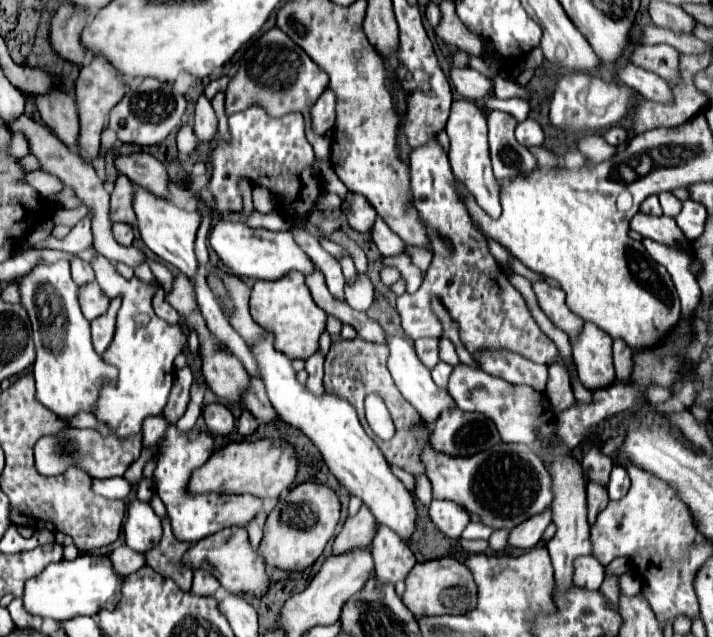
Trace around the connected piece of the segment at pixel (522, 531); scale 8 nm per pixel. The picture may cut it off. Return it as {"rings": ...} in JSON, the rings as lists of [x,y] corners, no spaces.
{"rings":[[[546,509],[544,513],[534,515],[532,519],[520,523],[518,527],[514,527],[510,531],[510,535],[508,535],[508,547],[522,549],[522,551],[532,549],[540,541],[542,533],[544,533],[544,529],[548,527],[550,521],[552,521],[552,513],[550,513],[550,509]]]}

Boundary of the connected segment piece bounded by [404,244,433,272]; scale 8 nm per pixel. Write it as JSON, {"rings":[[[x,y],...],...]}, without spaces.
{"rings":[[[406,244],[404,251],[409,253],[415,266],[423,272],[427,271],[433,258],[433,253],[429,249]]]}

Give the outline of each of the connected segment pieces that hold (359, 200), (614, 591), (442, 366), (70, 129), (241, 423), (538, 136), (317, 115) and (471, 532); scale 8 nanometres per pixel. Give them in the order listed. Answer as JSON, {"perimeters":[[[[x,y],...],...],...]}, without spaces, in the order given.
{"perimeters":[[[[348,193],[342,201],[342,209],[344,209],[344,215],[350,223],[352,229],[360,231],[360,233],[366,233],[372,229],[378,213],[374,211],[374,207],[364,199],[364,195],[356,195],[356,193]]],[[[606,575],[606,577],[604,577],[604,583],[602,583],[602,587],[600,587],[600,591],[608,597],[610,607],[612,607],[612,609],[618,609],[618,595],[620,595],[618,575]]],[[[438,363],[434,369],[432,369],[432,379],[434,379],[434,383],[438,385],[438,387],[448,387],[448,377],[450,377],[450,373],[452,373],[452,365],[448,365],[448,363]]],[[[54,91],[48,95],[36,95],[34,97],[36,109],[46,123],[46,127],[52,129],[52,133],[70,149],[76,149],[76,137],[78,137],[78,115],[76,115],[76,103],[70,95]]],[[[244,409],[242,415],[240,415],[240,419],[238,419],[238,433],[242,437],[248,437],[248,435],[252,435],[258,429],[258,425],[260,425],[258,419],[248,409]]],[[[526,119],[526,121],[518,123],[518,127],[516,127],[516,139],[518,139],[518,143],[522,143],[526,147],[530,147],[530,145],[542,145],[544,131],[542,131],[542,127],[536,121]]],[[[326,89],[316,105],[310,109],[310,119],[312,119],[312,129],[316,135],[324,135],[328,129],[334,127],[334,119],[336,119],[336,97],[330,89]]],[[[468,523],[468,527],[462,533],[464,539],[488,539],[490,535],[492,535],[492,529],[484,527],[482,523]]]]}

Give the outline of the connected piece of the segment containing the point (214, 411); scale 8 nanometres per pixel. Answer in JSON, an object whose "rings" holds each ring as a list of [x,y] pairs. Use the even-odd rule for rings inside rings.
{"rings":[[[212,403],[212,405],[206,405],[204,413],[202,413],[204,421],[206,421],[206,427],[208,431],[218,437],[218,435],[230,435],[234,429],[236,429],[236,421],[234,421],[234,415],[230,413],[230,409],[226,405],[220,405],[220,403]]]}

